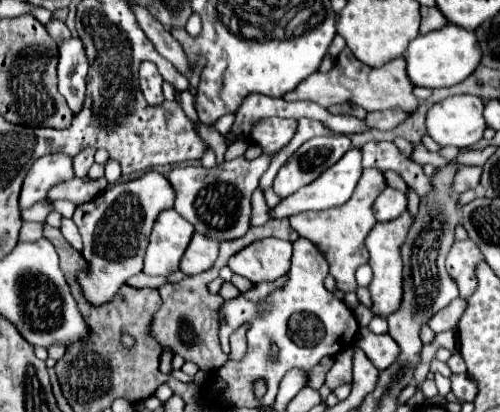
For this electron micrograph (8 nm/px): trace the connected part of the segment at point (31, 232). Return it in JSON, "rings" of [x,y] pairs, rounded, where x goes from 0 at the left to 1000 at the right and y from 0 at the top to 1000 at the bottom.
{"rings":[[[48,541],[36,585],[76,585],[84,575],[84,541]]]}

